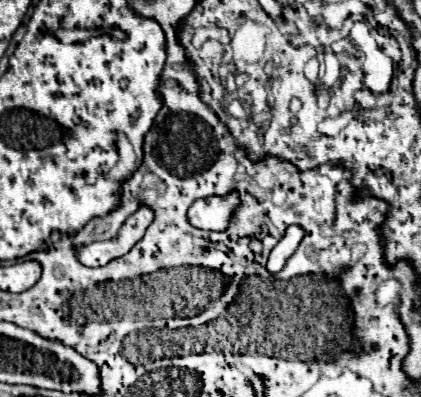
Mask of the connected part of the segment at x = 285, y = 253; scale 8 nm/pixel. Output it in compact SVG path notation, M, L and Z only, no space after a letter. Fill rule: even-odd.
M290 225L268 258L268 270L275 274L282 270L284 264L296 251L301 242L301 227L298 225Z

